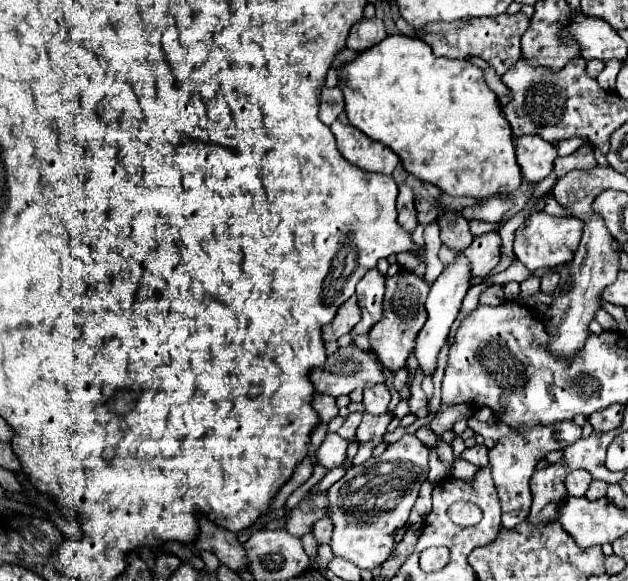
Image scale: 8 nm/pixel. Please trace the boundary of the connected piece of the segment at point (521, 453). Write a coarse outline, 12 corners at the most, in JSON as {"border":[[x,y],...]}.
{"border":[[535,426],[497,440],[489,466],[501,510],[529,516],[529,478],[581,426]]}

